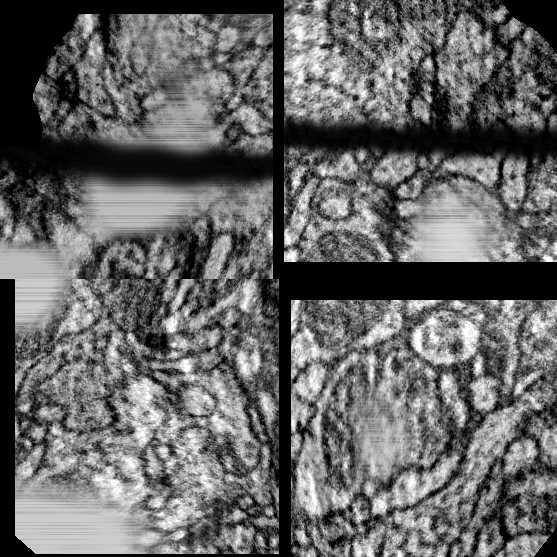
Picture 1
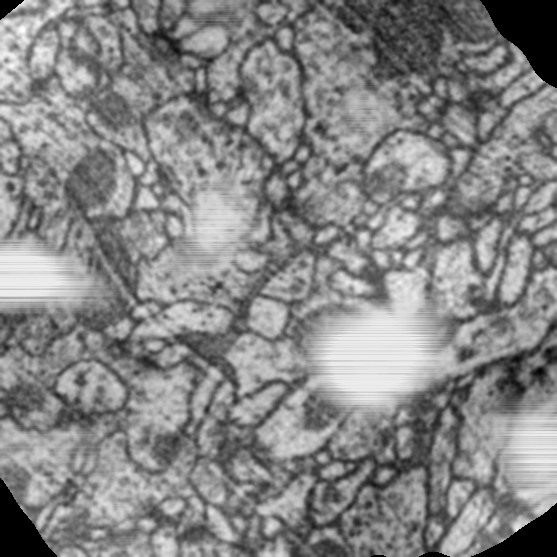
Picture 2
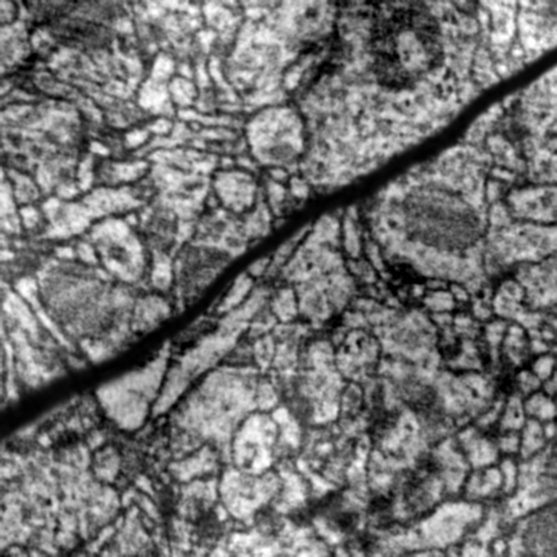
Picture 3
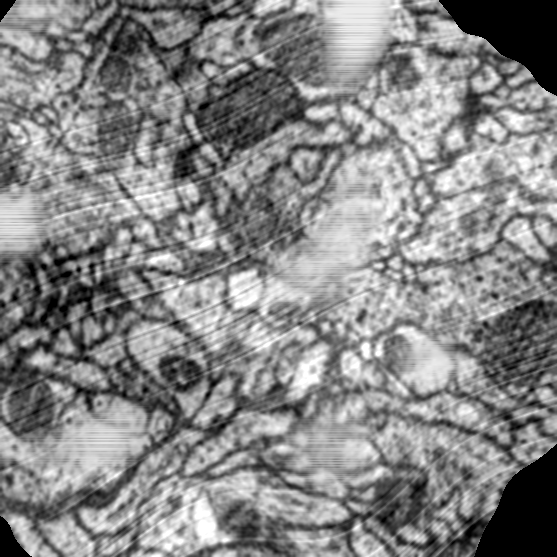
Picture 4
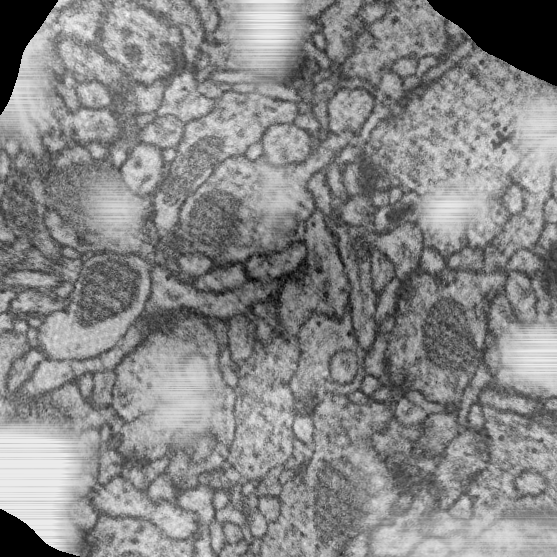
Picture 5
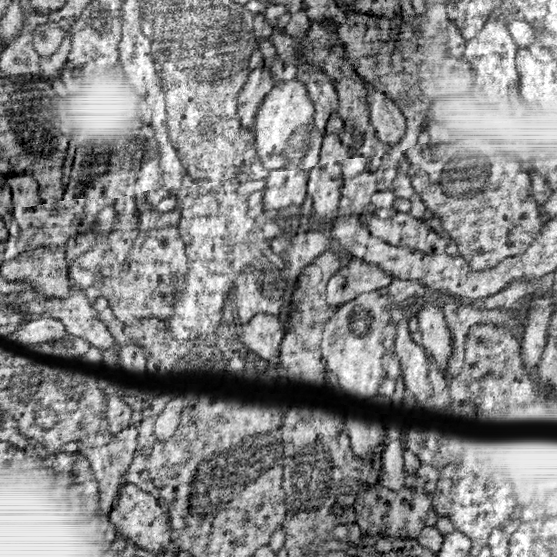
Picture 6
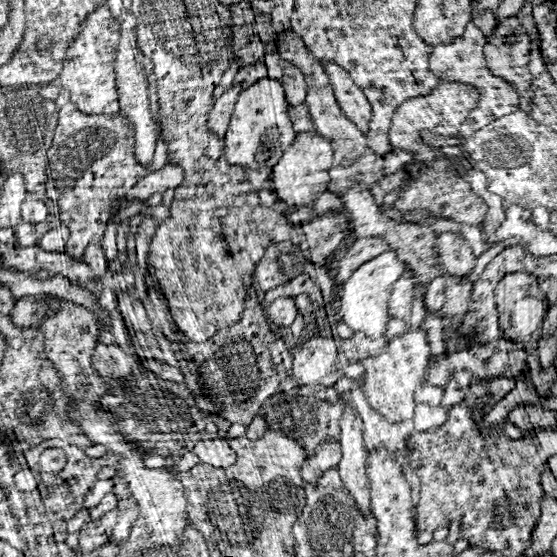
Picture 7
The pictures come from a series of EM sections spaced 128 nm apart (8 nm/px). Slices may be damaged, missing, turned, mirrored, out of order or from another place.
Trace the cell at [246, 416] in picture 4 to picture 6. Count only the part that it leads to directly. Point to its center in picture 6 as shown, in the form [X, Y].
[402, 230]

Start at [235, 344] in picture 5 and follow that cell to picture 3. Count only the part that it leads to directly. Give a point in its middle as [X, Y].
[263, 348]

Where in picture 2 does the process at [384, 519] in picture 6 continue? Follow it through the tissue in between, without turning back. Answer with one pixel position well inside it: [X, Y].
[163, 540]

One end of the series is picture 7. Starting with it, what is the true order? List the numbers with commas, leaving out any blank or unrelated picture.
7, 6, 4, 2, 1, 3, 5

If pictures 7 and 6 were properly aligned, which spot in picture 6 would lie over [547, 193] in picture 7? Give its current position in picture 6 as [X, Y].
[496, 232]

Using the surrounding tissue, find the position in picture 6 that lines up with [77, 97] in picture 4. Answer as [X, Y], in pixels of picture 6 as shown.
[234, 525]

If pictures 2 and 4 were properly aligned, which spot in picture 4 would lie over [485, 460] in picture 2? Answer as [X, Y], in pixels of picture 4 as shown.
[150, 544]

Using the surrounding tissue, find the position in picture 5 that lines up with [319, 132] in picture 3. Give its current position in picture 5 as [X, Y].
[388, 135]

